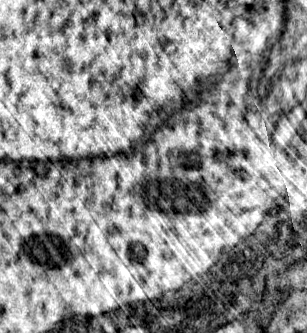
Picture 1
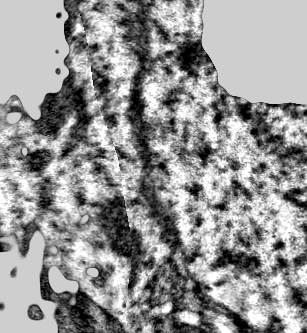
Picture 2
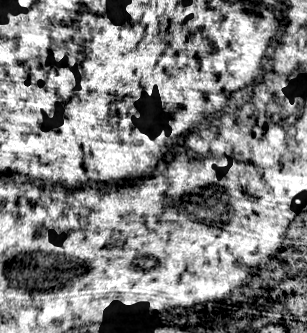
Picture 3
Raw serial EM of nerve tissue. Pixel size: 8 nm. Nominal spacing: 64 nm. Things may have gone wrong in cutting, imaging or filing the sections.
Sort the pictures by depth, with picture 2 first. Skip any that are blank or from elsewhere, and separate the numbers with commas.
2, 3, 1

